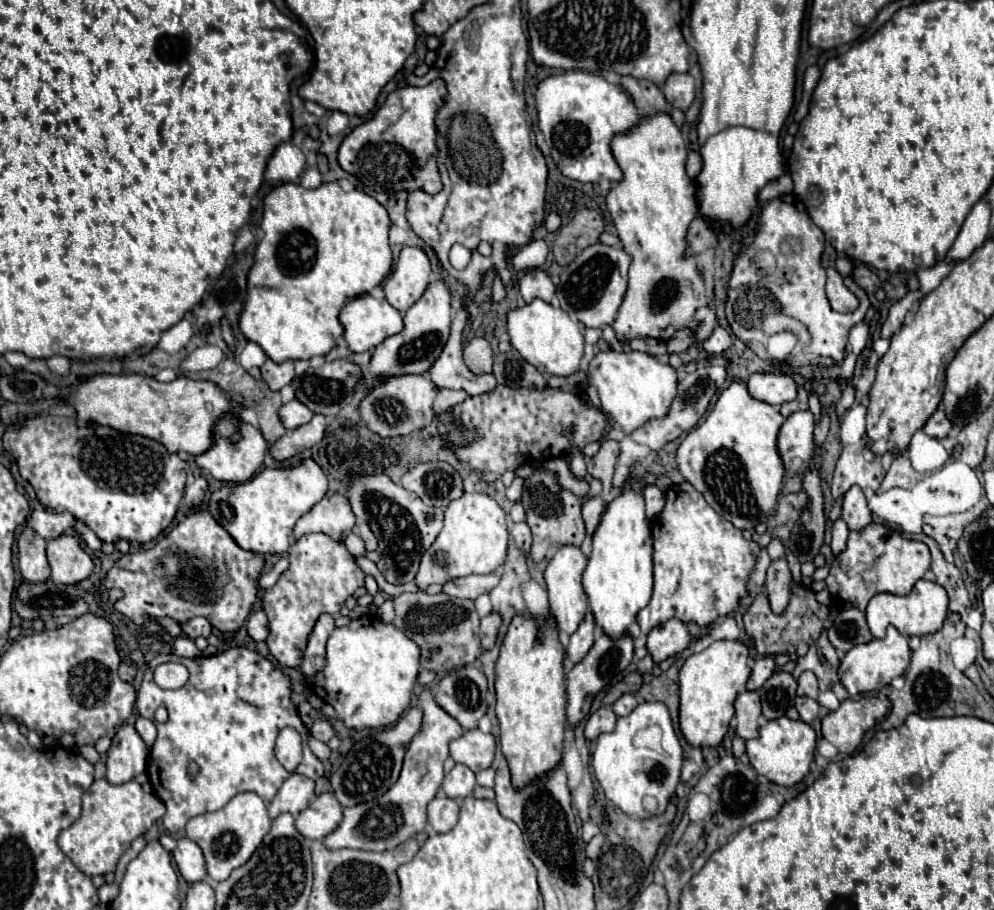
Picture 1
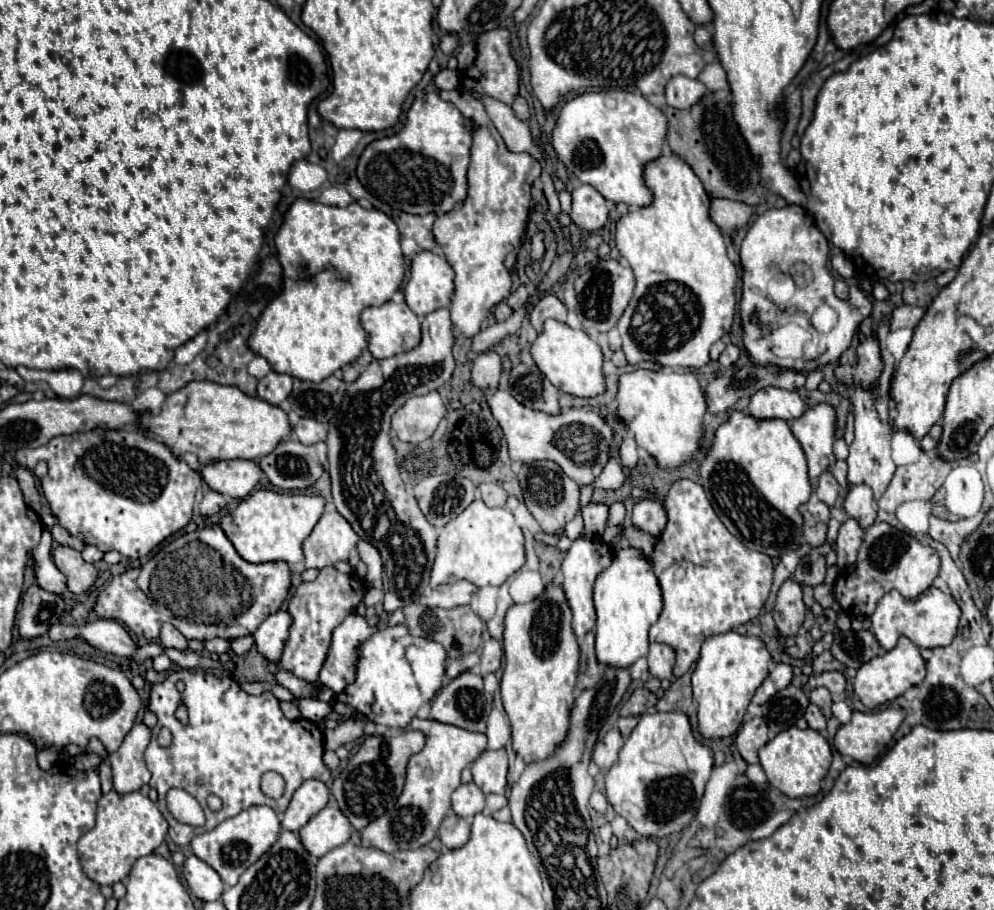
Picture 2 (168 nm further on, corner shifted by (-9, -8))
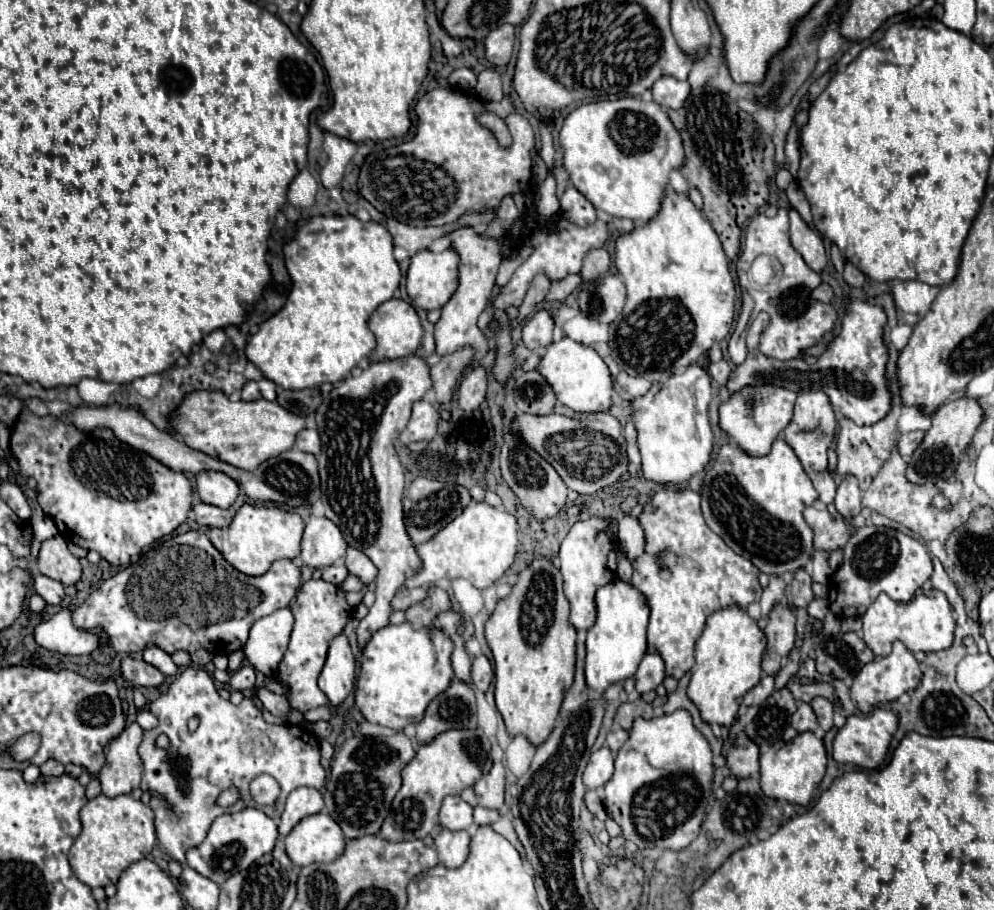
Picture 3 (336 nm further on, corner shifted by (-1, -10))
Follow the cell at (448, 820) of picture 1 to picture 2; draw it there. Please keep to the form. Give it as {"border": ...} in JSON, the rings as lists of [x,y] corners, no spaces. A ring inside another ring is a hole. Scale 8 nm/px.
{"border":[[[448,812],[438,830],[438,836],[450,850],[462,848],[462,844],[466,844],[466,840],[470,838],[470,820],[460,818],[454,812]]]}

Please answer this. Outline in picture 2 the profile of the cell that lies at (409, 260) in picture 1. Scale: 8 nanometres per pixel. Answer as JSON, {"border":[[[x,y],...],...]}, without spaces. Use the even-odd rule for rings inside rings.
{"border":[[[428,250],[418,252],[412,260],[404,294],[406,304],[418,316],[448,308],[454,296],[454,270],[448,260]]]}

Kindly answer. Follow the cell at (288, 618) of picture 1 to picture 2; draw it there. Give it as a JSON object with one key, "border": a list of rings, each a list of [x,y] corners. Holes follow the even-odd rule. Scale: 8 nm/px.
{"border":[[[332,566],[322,568],[314,582],[302,582],[288,602],[288,612],[292,614],[294,624],[290,626],[290,640],[284,648],[280,666],[310,684],[318,684],[318,672],[322,670],[322,664],[326,660],[332,630],[356,610],[362,596],[362,580],[352,574],[342,574]]]}

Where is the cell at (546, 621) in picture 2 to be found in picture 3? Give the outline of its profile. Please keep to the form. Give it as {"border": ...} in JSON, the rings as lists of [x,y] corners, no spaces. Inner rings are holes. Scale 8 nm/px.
{"border":[[[538,558],[518,574],[512,594],[498,602],[494,614],[486,622],[486,640],[496,666],[496,706],[504,718],[508,734],[512,738],[522,734],[532,746],[542,744],[550,736],[560,712],[560,704],[574,680],[576,630],[568,624],[568,614],[570,606],[562,592],[560,570],[550,560]]]}

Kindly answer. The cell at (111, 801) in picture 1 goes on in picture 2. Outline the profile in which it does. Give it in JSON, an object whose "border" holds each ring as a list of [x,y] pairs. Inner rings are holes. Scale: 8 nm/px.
{"border":[[[110,790],[98,800],[96,826],[90,832],[86,832],[76,844],[82,868],[88,874],[88,878],[96,884],[112,886],[128,876],[132,864],[138,858],[152,854],[164,842],[166,832],[168,824],[160,814],[158,806],[148,796],[140,792],[118,794]]]}

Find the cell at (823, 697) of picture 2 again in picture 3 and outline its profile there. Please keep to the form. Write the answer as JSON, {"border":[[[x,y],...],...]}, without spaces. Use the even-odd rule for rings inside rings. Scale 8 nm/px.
{"border":[[[814,698],[812,702],[810,702],[810,706],[812,706],[812,710],[816,712],[816,716],[818,716],[818,722],[820,722],[820,726],[824,728],[824,730],[830,730],[832,728],[832,704],[826,700],[826,698]]]}

